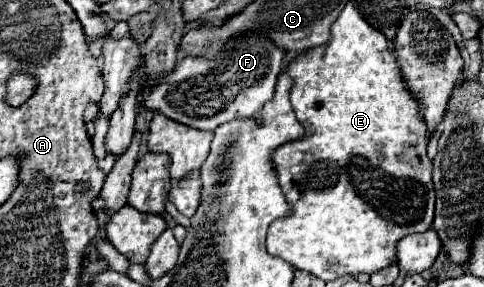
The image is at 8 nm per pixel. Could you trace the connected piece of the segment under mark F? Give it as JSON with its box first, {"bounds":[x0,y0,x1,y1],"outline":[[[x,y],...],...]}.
{"bounds":[145,35,283,131],"outline":[[[255,35],[235,37],[235,41],[229,41],[225,47],[225,53],[215,59],[179,57],[175,69],[153,87],[145,107],[157,109],[189,127],[215,131],[235,117],[253,117],[267,101],[271,101],[283,57],[279,47]]]}

